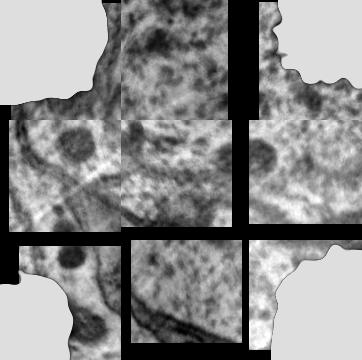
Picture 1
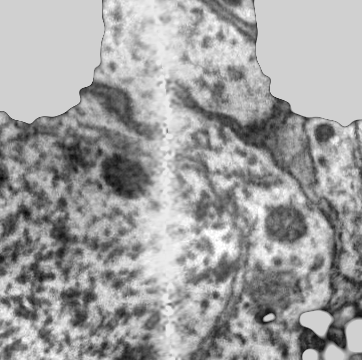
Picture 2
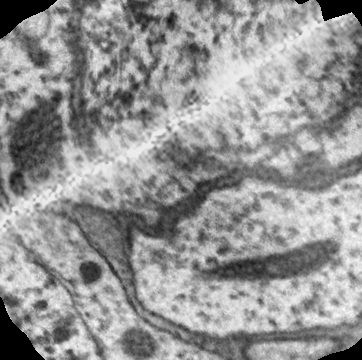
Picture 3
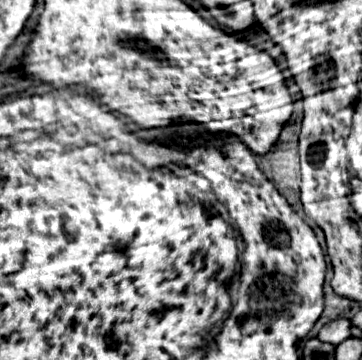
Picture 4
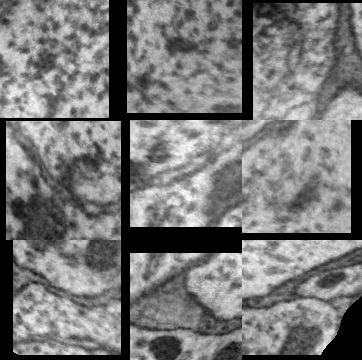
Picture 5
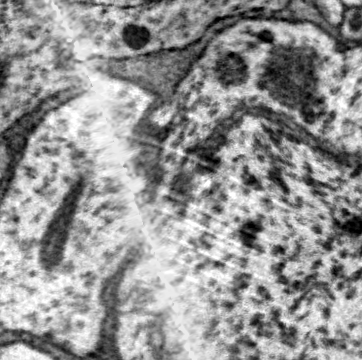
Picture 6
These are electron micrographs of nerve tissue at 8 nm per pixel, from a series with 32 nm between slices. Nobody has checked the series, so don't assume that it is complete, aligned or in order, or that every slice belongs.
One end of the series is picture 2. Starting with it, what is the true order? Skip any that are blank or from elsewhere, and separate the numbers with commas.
2, 1, 5, 4, 6, 3

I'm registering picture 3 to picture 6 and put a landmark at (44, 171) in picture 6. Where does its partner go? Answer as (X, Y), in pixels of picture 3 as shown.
(241, 305)

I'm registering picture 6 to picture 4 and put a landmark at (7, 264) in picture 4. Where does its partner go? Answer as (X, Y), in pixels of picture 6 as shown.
(272, 339)

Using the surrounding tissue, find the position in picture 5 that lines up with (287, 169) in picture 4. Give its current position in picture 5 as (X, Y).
(159, 311)

